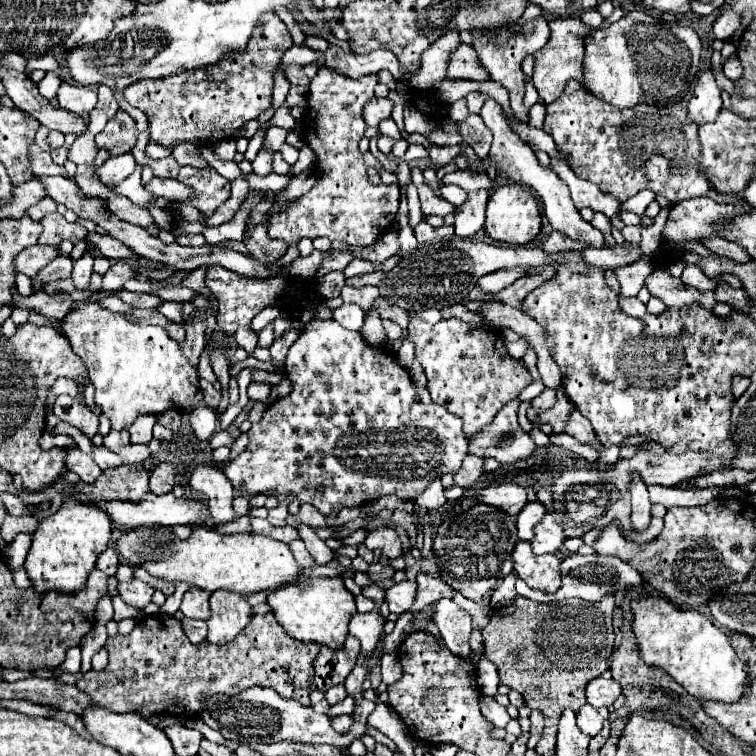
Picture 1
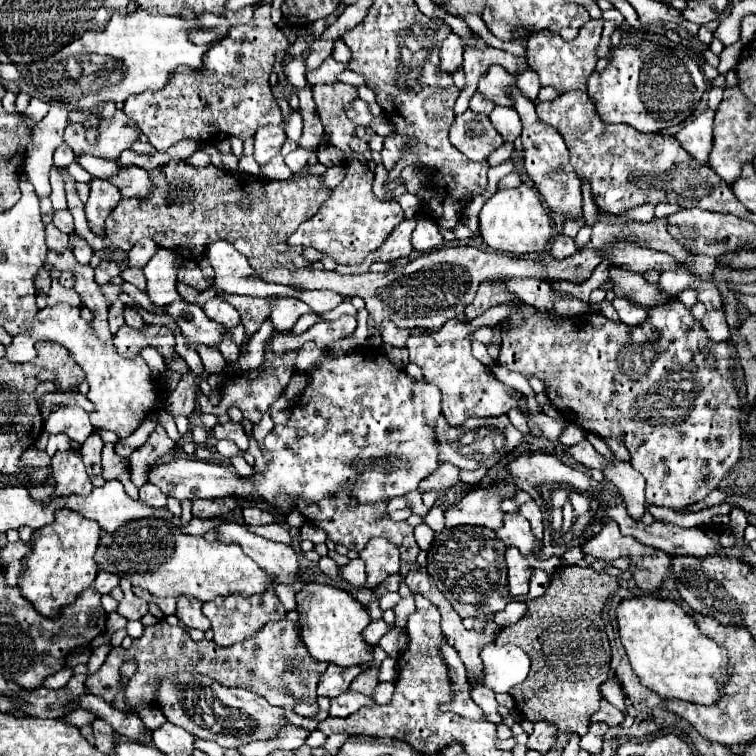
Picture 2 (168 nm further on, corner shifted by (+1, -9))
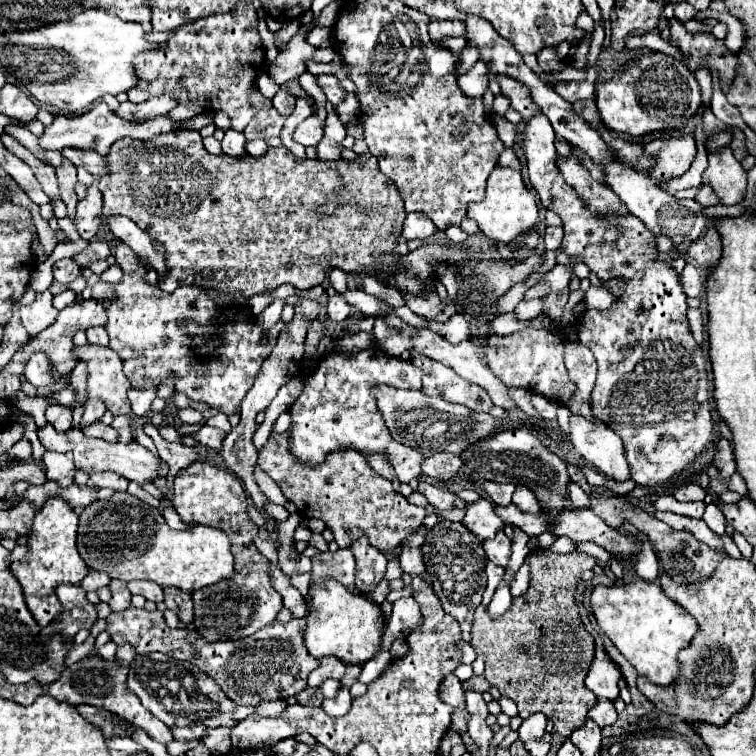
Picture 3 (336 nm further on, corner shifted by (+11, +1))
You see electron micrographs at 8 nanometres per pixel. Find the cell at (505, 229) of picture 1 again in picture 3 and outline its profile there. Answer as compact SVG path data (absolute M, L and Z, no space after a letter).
M496 166L492 174L488 176L486 186L486 198L480 204L468 206L468 218L476 220L480 226L480 232L496 242L510 244L522 236L526 236L538 222L538 204L536 198L528 192L528 188L522 182L520 172L504 166Z

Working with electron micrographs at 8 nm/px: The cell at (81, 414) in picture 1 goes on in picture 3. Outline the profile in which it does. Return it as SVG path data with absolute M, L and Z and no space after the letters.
M54 404L54 406L48 406L46 410L46 420L60 432L66 432L72 428L72 410L68 406L60 406L60 404Z

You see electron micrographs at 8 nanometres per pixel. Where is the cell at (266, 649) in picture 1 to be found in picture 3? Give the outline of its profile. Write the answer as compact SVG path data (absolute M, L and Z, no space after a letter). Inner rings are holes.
M126 608L124 612L114 612L108 616L108 632L116 644L132 644L138 654L164 652L176 660L188 660L196 664L204 674L220 682L228 698L238 704L258 704L262 700L286 700L300 694L306 688L306 678L310 668L314 670L320 662L310 658L302 632L304 618L292 618L290 622L278 622L264 626L256 634L242 640L226 642L206 642L196 630L188 628L168 628L160 610L148 612L144 608ZM256 696L256 702L254 702Z

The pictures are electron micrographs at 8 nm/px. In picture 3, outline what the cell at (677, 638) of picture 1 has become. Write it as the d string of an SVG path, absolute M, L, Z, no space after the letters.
M636 580L630 584L594 586L590 604L598 626L606 632L622 656L638 670L638 674L658 686L670 686L678 680L678 652L692 642L698 622L684 612L682 606L676 606L676 602L664 594L660 584Z

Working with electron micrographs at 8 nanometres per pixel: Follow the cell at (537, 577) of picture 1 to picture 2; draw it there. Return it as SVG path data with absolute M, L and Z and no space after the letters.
M506 548L506 568L508 568L508 584L512 596L528 594L528 580L532 570L528 560L518 552L518 548Z

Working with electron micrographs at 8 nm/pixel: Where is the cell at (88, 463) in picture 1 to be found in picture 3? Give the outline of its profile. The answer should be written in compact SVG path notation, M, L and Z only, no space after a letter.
M46 450L42 456L42 462L44 462L44 470L46 470L48 480L54 480L62 488L74 484L76 466L74 466L72 454L68 454L68 452L58 454L58 452Z

